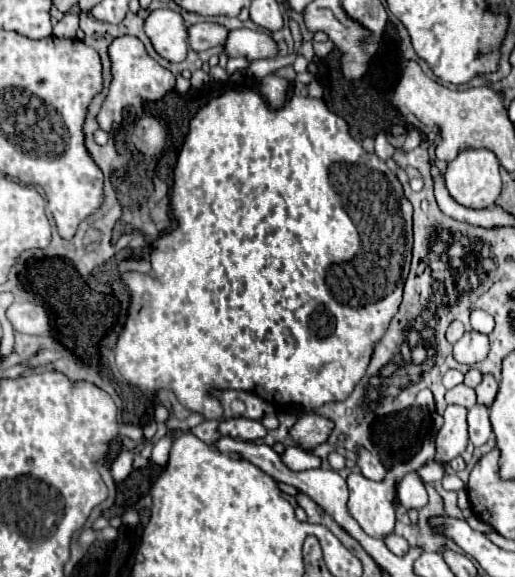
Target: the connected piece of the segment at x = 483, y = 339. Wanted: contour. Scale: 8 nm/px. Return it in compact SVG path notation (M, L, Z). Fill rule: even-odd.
M465 333L455 345L453 345L453 357L459 363L467 363L467 365L475 365L479 361L483 361L489 353L489 341L487 335L481 333Z

